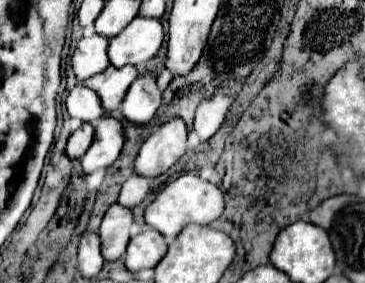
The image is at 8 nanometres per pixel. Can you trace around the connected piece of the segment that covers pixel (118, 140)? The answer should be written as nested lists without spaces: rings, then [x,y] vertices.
[[[103,114],[101,122],[95,124],[93,144],[89,146],[89,150],[81,158],[83,172],[89,174],[89,172],[93,172],[97,168],[111,166],[117,160],[123,144],[125,144],[123,124],[115,116]]]

